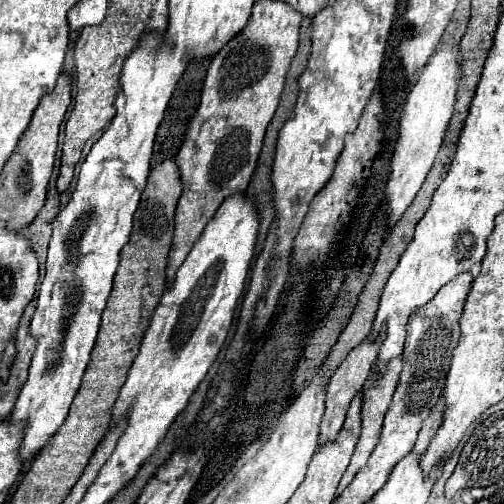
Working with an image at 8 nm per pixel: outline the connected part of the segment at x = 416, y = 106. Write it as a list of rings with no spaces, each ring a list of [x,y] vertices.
[[[453,39],[441,43],[441,47],[429,57],[427,65],[423,67],[415,87],[411,89],[401,121],[399,121],[399,139],[395,143],[395,153],[391,161],[391,175],[385,187],[385,201],[389,205],[387,209],[387,227],[391,229],[399,217],[405,213],[405,209],[411,205],[413,197],[421,189],[439,149],[445,137],[445,131],[449,127],[451,115],[453,115],[453,103],[457,99],[461,79],[461,51],[459,43]]]

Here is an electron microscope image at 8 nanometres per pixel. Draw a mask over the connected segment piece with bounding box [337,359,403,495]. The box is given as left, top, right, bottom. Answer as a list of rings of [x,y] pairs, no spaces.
[[[393,359],[387,367],[385,373],[379,375],[371,375],[367,381],[365,381],[365,391],[369,391],[369,397],[365,397],[365,403],[363,403],[363,411],[361,411],[361,419],[363,419],[363,425],[361,425],[361,437],[359,437],[359,443],[355,447],[355,453],[351,457],[351,463],[347,467],[347,471],[343,473],[343,479],[337,487],[337,495],[343,493],[343,489],[353,481],[353,477],[357,475],[357,471],[361,467],[367,465],[373,449],[377,447],[377,441],[379,441],[379,435],[381,435],[381,429],[383,429],[383,419],[385,419],[385,413],[389,409],[389,403],[393,399],[393,393],[399,385],[399,375],[401,375],[401,359]]]

